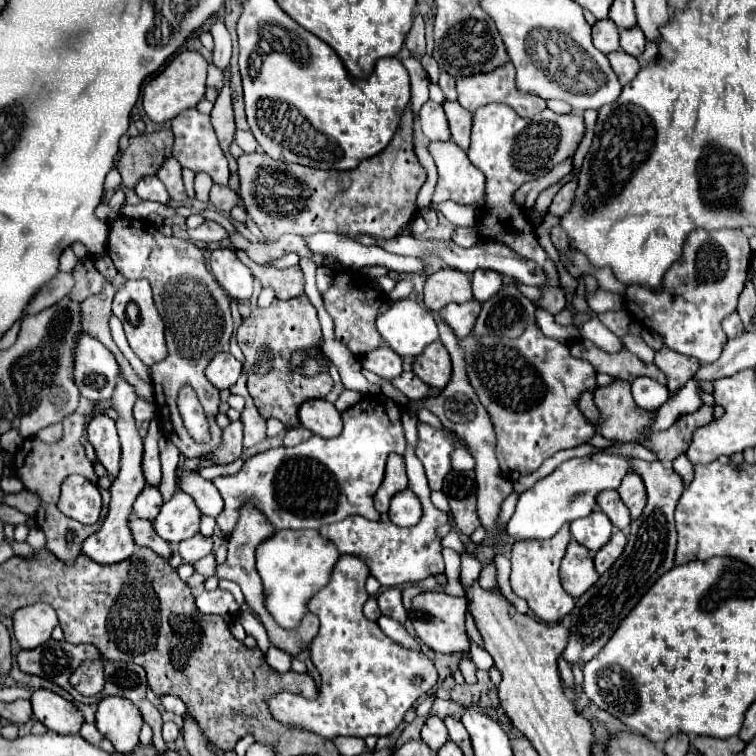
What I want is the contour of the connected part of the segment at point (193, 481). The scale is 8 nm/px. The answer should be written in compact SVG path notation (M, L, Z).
M181 470L179 488L183 492L187 492L197 502L199 510L205 516L217 518L223 512L223 498L217 492L217 488L209 480L205 480L199 474L195 474L193 470Z

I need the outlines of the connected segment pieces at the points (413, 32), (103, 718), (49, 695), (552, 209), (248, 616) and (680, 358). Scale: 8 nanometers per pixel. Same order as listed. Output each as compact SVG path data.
M421 14L415 16L413 26L411 26L409 34L407 34L405 46L407 46L411 52L417 52L417 54L423 54L423 52L425 52L425 32L423 32L423 18L421 18Z
M107 696L99 702L95 714L97 730L115 746L121 754L131 754L139 744L141 714L139 708L127 698Z
M47 688L33 690L31 704L35 718L47 730L59 734L77 734L83 726L83 714L77 710L77 706Z
M577 180L565 182L561 186L561 190L555 194L555 198L553 198L551 206L549 206L549 214L561 218L563 214L567 214L567 210L571 210L573 200L575 200L575 186L577 186Z
M243 610L243 612L239 614L239 622L241 622L241 626L245 628L245 632L251 634L251 636L257 640L257 646L259 646L263 652L271 646L271 644L269 644L269 638L267 638L267 632L265 632L265 628L263 628L263 624L261 624L261 620L259 620L257 616L253 616L251 612Z
M663 346L661 350L656 352L654 363L667 374L666 386L671 394L677 392L695 374L695 370L699 368L699 362L695 358L673 352L667 346Z

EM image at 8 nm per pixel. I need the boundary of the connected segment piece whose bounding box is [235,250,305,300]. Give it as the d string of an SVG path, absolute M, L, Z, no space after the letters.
M235 250L237 256L251 268L253 276L259 278L261 286L269 286L275 290L275 296L281 300L289 300L293 296L301 296L305 292L305 278L299 266L291 266L285 270L275 270L269 266L255 264L243 250Z

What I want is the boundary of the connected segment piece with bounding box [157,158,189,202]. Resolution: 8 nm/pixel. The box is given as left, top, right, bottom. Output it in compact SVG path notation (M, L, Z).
M175 158L165 160L165 164L157 172L157 178L165 184L171 200L185 202L189 198L185 194L185 186L183 186L183 180L181 180L181 166L179 166L179 162L175 162Z

